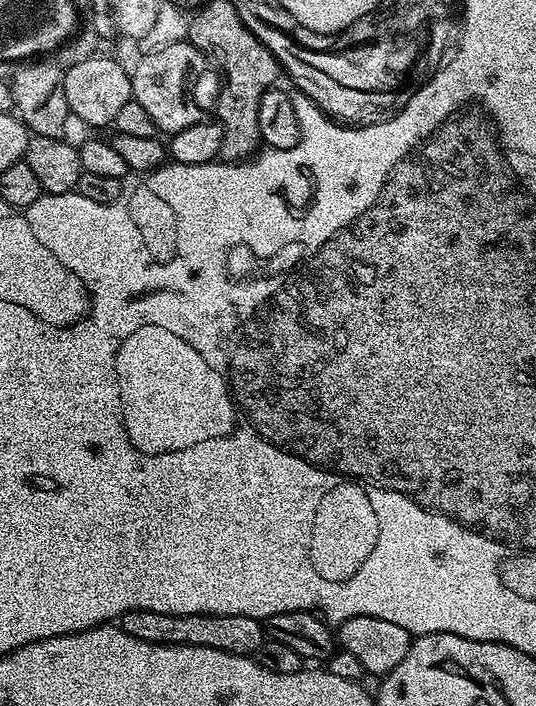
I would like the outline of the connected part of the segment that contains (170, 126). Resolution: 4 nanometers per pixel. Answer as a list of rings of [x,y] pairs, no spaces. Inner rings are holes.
[[[190,43],[162,46],[162,50],[145,52],[139,57],[136,69],[131,69],[132,99],[143,106],[154,126],[165,134],[178,130],[186,130],[186,126],[194,126],[202,119],[202,112],[196,105],[196,96],[192,93],[192,83],[204,72],[206,57],[204,53]]]

